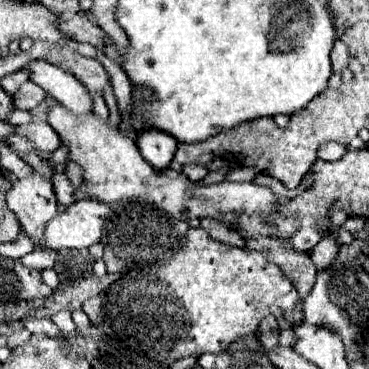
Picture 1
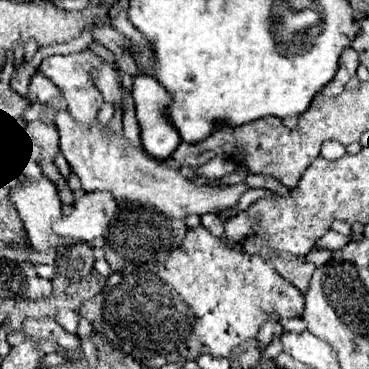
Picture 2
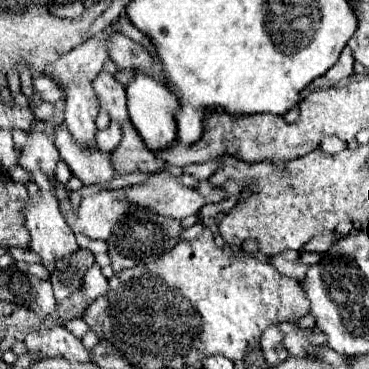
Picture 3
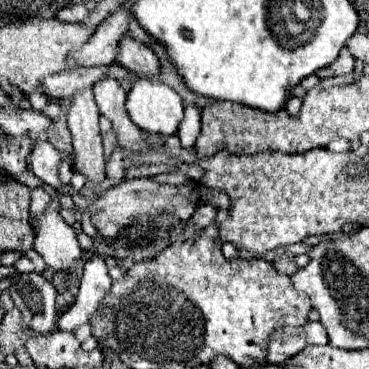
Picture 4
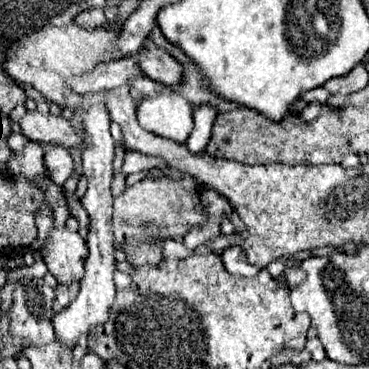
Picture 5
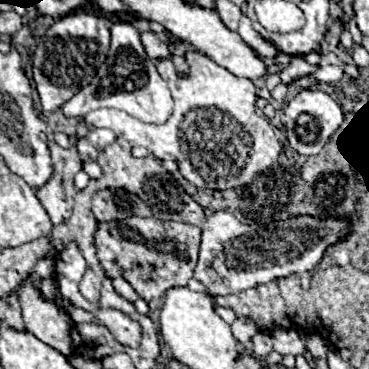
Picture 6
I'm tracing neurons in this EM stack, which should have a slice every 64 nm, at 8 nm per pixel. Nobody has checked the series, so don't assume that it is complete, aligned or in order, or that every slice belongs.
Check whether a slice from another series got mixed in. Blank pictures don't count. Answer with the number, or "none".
6

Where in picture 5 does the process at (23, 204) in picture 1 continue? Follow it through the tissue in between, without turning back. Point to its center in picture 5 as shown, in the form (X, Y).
(65, 252)

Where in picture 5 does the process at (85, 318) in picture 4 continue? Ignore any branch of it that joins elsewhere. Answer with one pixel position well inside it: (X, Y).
(90, 309)

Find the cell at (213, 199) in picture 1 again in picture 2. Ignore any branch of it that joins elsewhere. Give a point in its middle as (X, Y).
(102, 163)

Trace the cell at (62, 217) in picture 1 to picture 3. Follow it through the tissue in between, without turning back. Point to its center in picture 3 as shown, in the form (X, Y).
(96, 215)

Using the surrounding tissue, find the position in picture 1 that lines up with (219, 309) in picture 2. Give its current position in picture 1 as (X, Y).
(220, 309)

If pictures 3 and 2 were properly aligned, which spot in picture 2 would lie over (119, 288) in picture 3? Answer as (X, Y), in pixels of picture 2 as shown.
(118, 286)

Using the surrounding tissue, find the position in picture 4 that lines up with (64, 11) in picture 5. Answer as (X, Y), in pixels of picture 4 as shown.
(47, 11)

